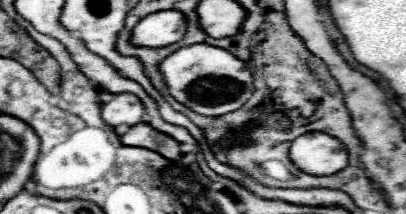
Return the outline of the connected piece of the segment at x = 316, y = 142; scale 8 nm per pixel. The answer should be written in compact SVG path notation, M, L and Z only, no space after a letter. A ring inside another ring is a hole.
M306 133L294 139L288 157L296 169L308 175L332 175L348 163L346 149L338 139L322 133Z

